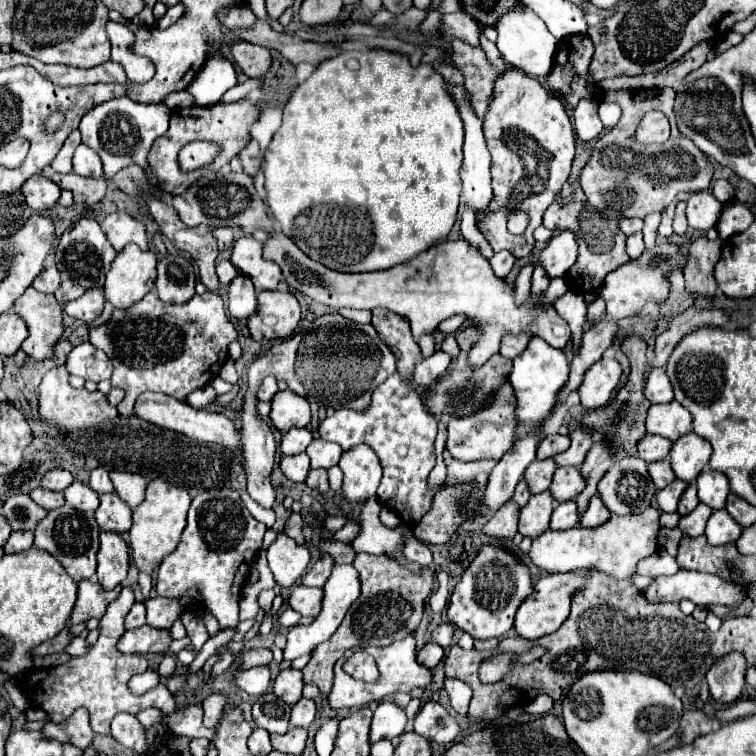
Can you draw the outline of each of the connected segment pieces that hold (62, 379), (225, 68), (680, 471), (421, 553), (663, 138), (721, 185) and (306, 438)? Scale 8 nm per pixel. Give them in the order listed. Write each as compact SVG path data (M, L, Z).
M58 365L50 369L42 383L40 383L40 395L38 395L38 417L46 421L50 427L56 427L62 433L74 433L74 431L87 431L99 429L104 421L110 421L118 417L116 407L112 407L104 393L100 391L86 391L86 389L72 389L68 385L68 373L64 365Z
M210 57L206 65L202 65L196 79L188 85L188 91L194 97L196 105L206 107L218 103L222 95L236 83L238 81L236 81L234 65L228 59Z
M696 433L682 435L670 451L670 465L678 479L692 483L702 473L702 469L708 465L708 459L712 455L712 445L698 437Z
M406 531L406 543L404 543L402 551L404 551L406 559L416 561L422 567L428 567L432 563L432 551L428 549L428 545L422 543L422 541L418 541L410 531Z
M650 111L642 117L634 139L640 145L652 145L652 143L666 143L670 137L670 125L664 113Z
M720 179L720 181L714 183L714 195L716 195L722 203L726 203L726 201L734 199L734 187L732 187L726 179Z
M294 427L288 433L284 433L280 451L282 451L282 455L298 455L298 453L302 453L310 445L312 439L314 437L312 437L312 433L308 429L296 429Z

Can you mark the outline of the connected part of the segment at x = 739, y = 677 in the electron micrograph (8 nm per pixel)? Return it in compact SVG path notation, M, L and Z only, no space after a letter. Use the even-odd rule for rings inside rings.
M730 653L726 657L720 657L706 673L712 697L720 703L738 701L744 689L744 675L746 675L746 661L742 653Z

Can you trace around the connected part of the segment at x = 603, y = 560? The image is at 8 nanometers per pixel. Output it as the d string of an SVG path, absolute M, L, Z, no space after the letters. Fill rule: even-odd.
M650 507L644 513L634 517L612 515L604 525L596 529L576 527L566 531L552 531L548 529L540 537L532 541L528 551L530 561L548 573L568 573L580 569L602 569L602 573L610 573L612 577L626 579L636 573L636 565L640 559L658 551L658 529L660 529L660 513L658 509Z

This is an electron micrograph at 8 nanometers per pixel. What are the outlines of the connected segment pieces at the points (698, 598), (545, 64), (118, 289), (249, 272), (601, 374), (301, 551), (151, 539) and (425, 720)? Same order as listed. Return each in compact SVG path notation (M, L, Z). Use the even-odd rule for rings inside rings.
M678 571L672 577L656 577L642 593L650 603L678 603L682 599L690 599L702 607L712 603L738 605L746 599L744 587L730 585L720 577L694 571Z
M520 3L514 9L506 11L498 19L496 31L498 31L498 39L500 39L500 43L496 47L500 49L504 61L510 67L520 69L532 77L546 77L550 73L550 69L554 67L554 55L558 49L558 39L554 35L550 35L544 21L532 9L528 9L526 5Z
M126 245L122 253L112 261L110 273L106 275L104 283L104 295L106 301L110 301L116 309L128 309L134 303L138 303L146 293L152 291L156 281L156 255L152 251L142 251L138 245Z
M244 235L236 239L230 261L240 273L244 273L254 281L254 287L258 291L264 291L264 289L274 291L278 287L282 273L278 265L262 259L262 241L254 239L252 235Z
M616 359L596 361L584 375L584 381L578 389L584 409L592 411L604 407L618 389L622 377L622 365Z
M278 533L276 541L268 547L268 563L280 587L292 587L310 563L310 553L304 545L296 545L286 533Z
M154 479L148 483L146 499L132 513L132 529L130 529L130 549L132 559L140 571L151 575L152 571L162 563L162 559L172 553L180 541L180 535L186 527L186 513L190 507L190 495L162 479Z
M428 701L414 719L414 731L436 743L450 743L458 737L460 725L440 703Z

